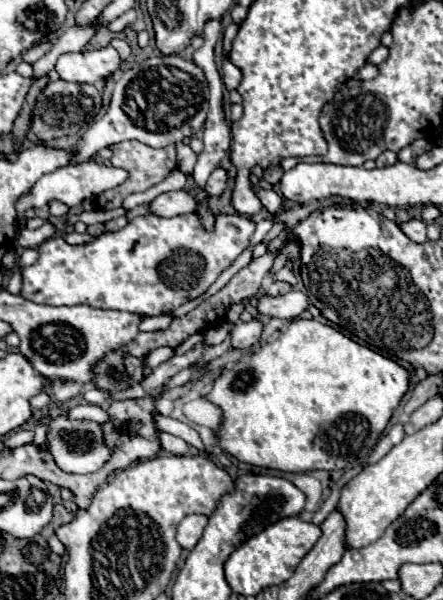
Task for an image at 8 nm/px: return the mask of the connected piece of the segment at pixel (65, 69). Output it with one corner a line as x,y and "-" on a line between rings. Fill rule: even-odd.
113,46
87,52
67,52
57,58
55,70
61,80
67,82
87,82
95,84
105,76
111,76
119,70
121,58

